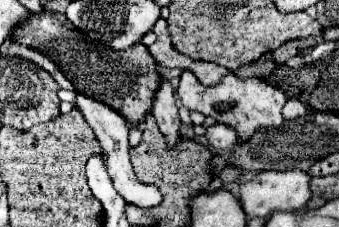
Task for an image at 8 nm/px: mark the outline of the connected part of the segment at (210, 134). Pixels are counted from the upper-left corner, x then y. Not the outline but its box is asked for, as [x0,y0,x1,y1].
[205,124,237,152]

